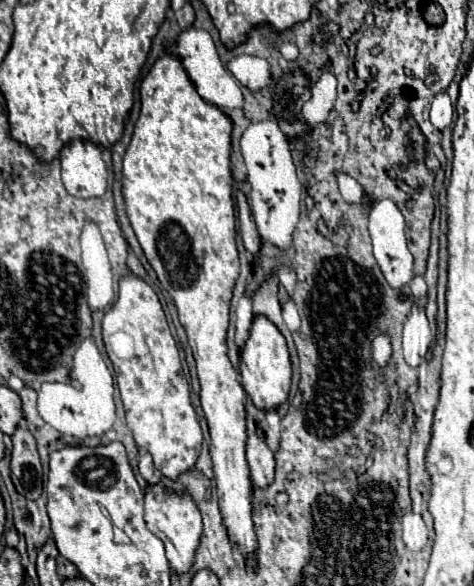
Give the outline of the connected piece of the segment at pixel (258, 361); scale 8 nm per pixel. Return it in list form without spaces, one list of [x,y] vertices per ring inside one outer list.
[[[255,318],[249,330],[249,338],[241,350],[241,384],[247,396],[259,410],[277,410],[289,396],[291,388],[291,360],[283,334],[267,318]]]

